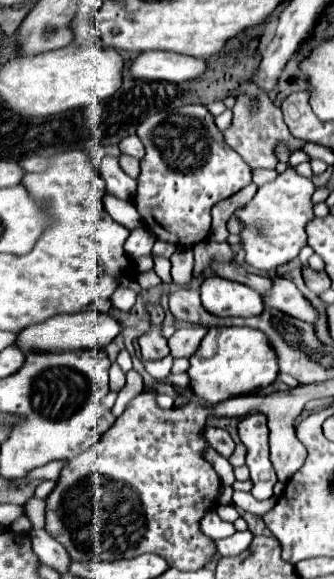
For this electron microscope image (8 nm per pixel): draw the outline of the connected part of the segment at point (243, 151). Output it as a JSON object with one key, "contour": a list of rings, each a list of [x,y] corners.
{"contour":[[[240,94],[236,98],[236,106],[232,108],[232,112],[234,112],[232,126],[224,132],[224,140],[232,150],[236,150],[242,156],[242,160],[250,168],[276,168],[276,164],[278,164],[276,146],[278,144],[286,144],[290,152],[306,146],[304,140],[294,138],[288,132],[288,126],[284,124],[282,116],[278,116],[278,114],[282,114],[280,108],[276,104],[272,104],[268,94],[258,94],[254,98],[248,94]]]}

